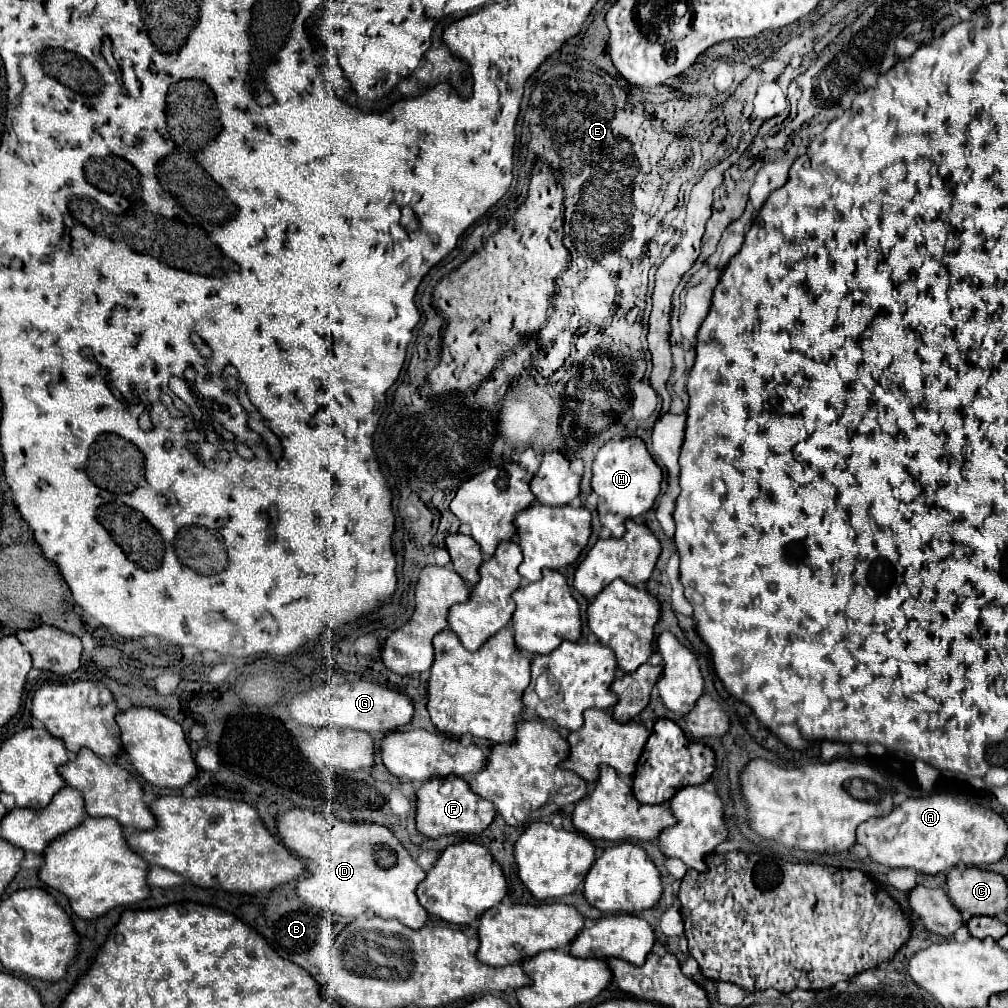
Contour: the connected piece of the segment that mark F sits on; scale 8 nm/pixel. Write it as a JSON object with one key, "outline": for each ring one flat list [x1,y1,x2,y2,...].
{"outline":[[459,777,447,779,431,779,423,783,417,791,417,829,427,837,455,835,455,833,481,833,495,819,493,803,481,799,471,791,469,783]]}

